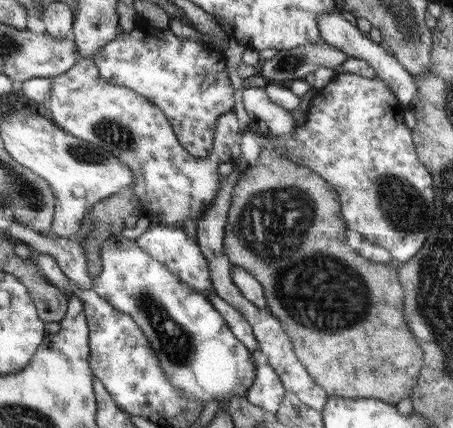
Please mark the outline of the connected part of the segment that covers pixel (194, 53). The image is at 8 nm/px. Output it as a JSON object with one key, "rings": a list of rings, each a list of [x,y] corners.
{"rings":[[[144,16],[137,18],[137,26],[131,32],[119,30],[114,40],[100,48],[94,56],[95,64],[100,68],[100,77],[108,84],[130,88],[146,100],[156,105],[171,121],[180,145],[192,156],[206,158],[213,150],[217,120],[234,108],[234,88],[228,80],[228,69],[222,53],[209,48],[204,42],[192,37],[178,37],[168,29],[152,26]]]}

